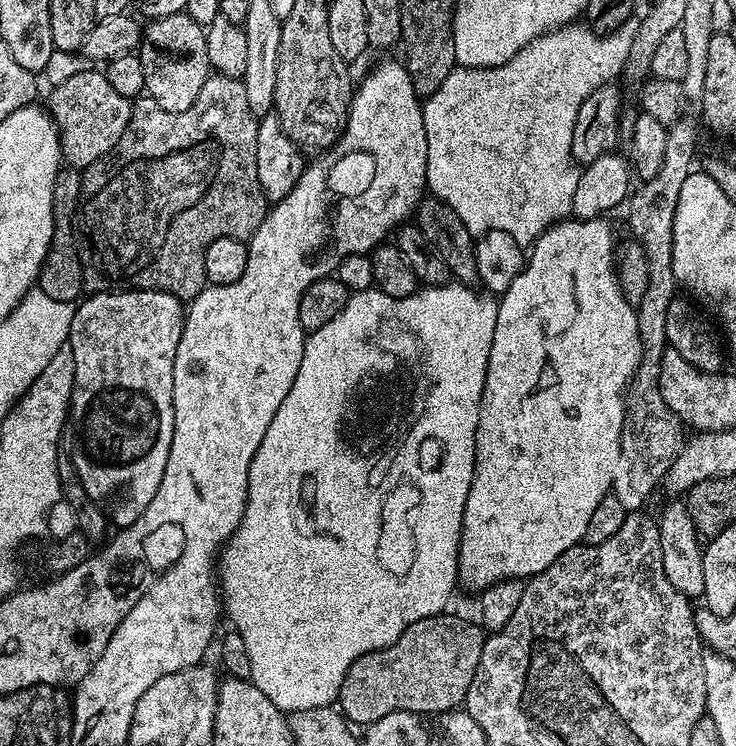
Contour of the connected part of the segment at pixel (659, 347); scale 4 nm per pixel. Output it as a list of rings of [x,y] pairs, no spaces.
[[[681,118],[668,129],[666,158],[662,162],[662,170],[658,170],[654,178],[643,181],[639,185],[641,188],[636,188],[631,193],[626,204],[631,239],[638,241],[642,250],[646,250],[646,259],[650,262],[650,282],[646,286],[646,295],[642,297],[640,304],[635,305],[644,357],[640,359],[636,375],[626,392],[620,465],[611,490],[611,495],[616,496],[626,510],[643,509],[640,507],[651,498],[652,491],[661,487],[664,475],[670,470],[685,439],[685,429],[680,419],[676,417],[674,410],[670,410],[670,406],[666,406],[660,393],[658,370],[664,349],[669,347],[666,338],[666,314],[670,311],[670,302],[678,296],[678,285],[672,269],[674,210],[678,210],[678,193],[682,191],[682,182],[686,182],[686,178],[694,170],[692,159],[695,156],[696,132],[687,118]]]

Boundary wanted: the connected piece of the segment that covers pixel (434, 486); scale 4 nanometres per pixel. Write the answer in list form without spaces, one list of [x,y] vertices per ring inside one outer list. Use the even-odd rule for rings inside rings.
[[[449,282],[435,286],[424,286],[417,290],[413,296],[407,296],[405,300],[395,300],[379,290],[367,292],[354,292],[349,295],[346,306],[322,330],[311,333],[304,341],[304,357],[302,364],[298,366],[298,376],[294,378],[294,386],[290,386],[290,394],[278,406],[278,414],[274,414],[274,422],[266,429],[266,435],[262,438],[262,446],[258,446],[258,454],[254,454],[254,462],[250,462],[250,478],[248,479],[248,505],[242,514],[242,522],[234,530],[234,534],[228,543],[221,547],[218,553],[218,592],[222,597],[222,612],[231,627],[242,634],[242,642],[246,642],[246,654],[250,654],[251,682],[278,706],[280,711],[291,714],[298,710],[314,710],[326,708],[337,703],[342,686],[342,678],[346,678],[346,670],[362,654],[370,654],[374,650],[389,648],[414,622],[422,618],[441,615],[452,596],[452,591],[458,588],[458,550],[460,549],[460,535],[462,534],[462,514],[466,510],[466,494],[470,494],[470,482],[474,478],[474,462],[476,461],[476,431],[478,430],[478,410],[482,402],[482,390],[486,380],[488,359],[490,358],[490,346],[494,342],[494,326],[498,318],[498,300],[495,295],[485,294],[475,287],[459,282]]]

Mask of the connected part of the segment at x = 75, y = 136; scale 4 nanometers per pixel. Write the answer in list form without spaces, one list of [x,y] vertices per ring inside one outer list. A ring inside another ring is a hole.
[[[76,72],[52,92],[46,107],[60,132],[60,151],[65,165],[77,170],[88,168],[102,158],[122,138],[130,122],[133,101],[110,86],[107,75],[100,72]]]

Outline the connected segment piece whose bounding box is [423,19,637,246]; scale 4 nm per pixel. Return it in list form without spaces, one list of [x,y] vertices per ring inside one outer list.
[[[630,19],[616,29],[614,32],[601,34],[595,27],[587,23],[573,22],[565,24],[562,28],[555,28],[552,32],[547,32],[534,42],[530,42],[522,50],[510,58],[502,66],[494,68],[462,68],[455,67],[450,74],[446,74],[446,82],[438,86],[438,90],[433,96],[427,97],[423,101],[424,125],[426,126],[426,178],[428,179],[427,191],[433,196],[437,196],[462,222],[466,222],[466,230],[472,232],[473,237],[479,238],[488,231],[506,231],[514,238],[514,242],[521,246],[531,246],[553,224],[560,223],[572,211],[574,202],[574,192],[578,188],[581,169],[578,167],[575,158],[572,157],[572,143],[574,142],[574,126],[578,122],[578,110],[582,110],[582,102],[590,98],[590,94],[598,90],[604,84],[611,84],[623,73],[625,64],[628,63],[630,54],[630,42],[636,33],[637,21]]]

